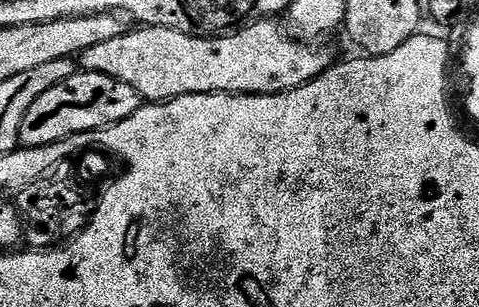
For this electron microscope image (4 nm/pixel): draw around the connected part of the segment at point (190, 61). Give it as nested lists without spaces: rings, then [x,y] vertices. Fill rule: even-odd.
[[[265,17],[226,36],[215,37],[193,36],[169,27],[146,25],[137,28],[138,31],[125,32],[112,41],[102,42],[84,51],[78,57],[78,63],[85,71],[102,72],[112,79],[130,85],[147,102],[168,102],[178,96],[198,94],[276,95],[278,92],[292,91],[299,87],[296,83],[288,83],[288,79],[276,79],[276,75],[288,75],[288,71],[280,71],[280,67],[288,63],[288,55],[280,51],[282,27],[276,22],[278,21]]]

